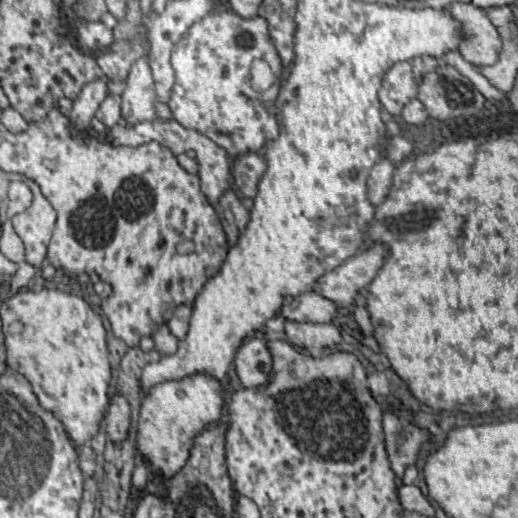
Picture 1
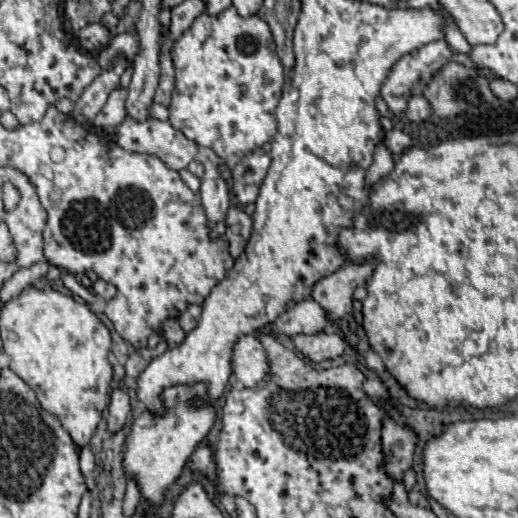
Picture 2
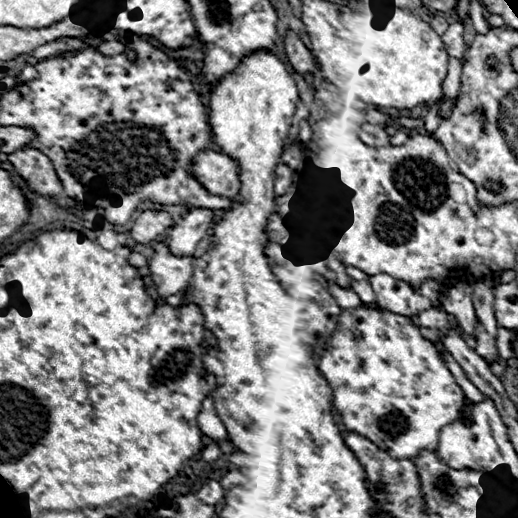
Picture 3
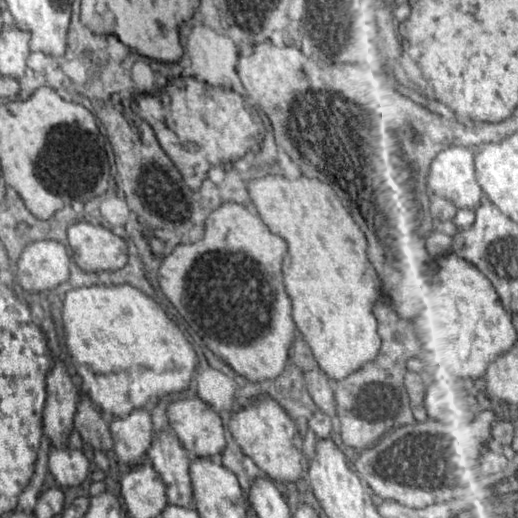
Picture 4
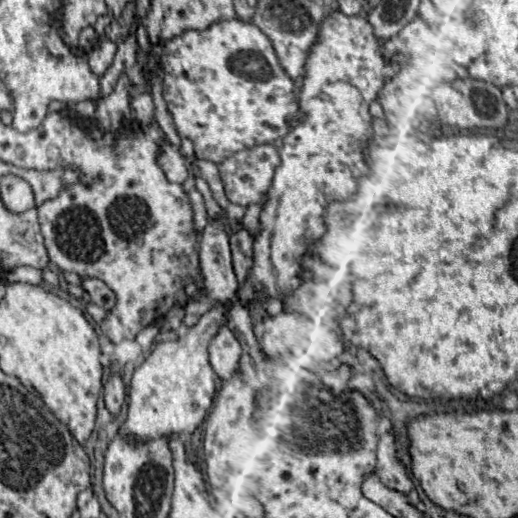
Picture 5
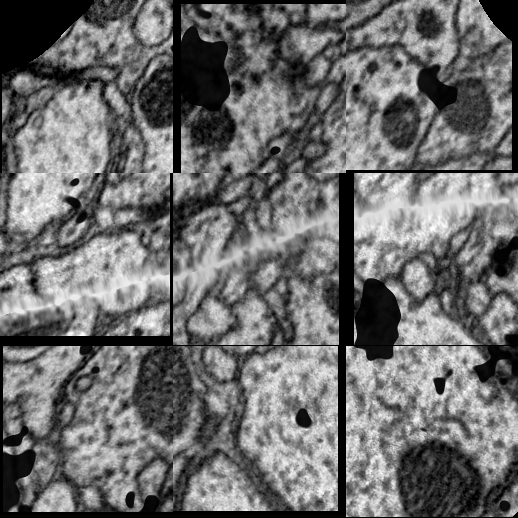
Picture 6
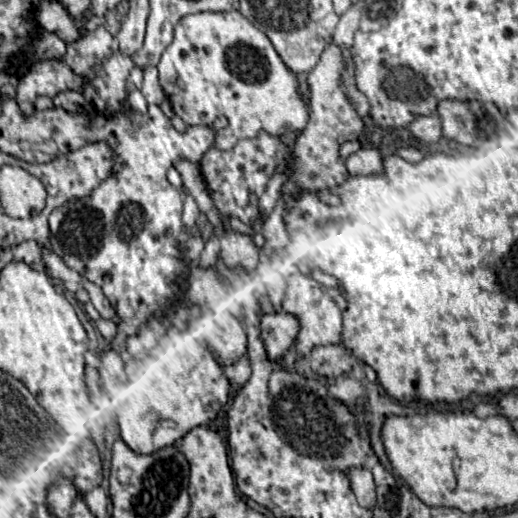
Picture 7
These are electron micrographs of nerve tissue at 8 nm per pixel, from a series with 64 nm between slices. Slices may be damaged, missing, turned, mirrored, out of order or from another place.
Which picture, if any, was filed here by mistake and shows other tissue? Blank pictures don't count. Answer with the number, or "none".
4

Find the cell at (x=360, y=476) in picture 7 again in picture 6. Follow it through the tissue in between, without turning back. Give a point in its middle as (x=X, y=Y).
(x=151, y=478)

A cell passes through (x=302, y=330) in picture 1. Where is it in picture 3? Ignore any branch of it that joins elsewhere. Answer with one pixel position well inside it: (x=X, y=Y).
(x=149, y=225)

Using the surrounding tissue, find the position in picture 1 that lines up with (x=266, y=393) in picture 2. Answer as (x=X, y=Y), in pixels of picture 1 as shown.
(x=266, y=391)

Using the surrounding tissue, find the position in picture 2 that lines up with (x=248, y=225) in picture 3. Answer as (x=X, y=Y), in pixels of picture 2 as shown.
(x=244, y=296)

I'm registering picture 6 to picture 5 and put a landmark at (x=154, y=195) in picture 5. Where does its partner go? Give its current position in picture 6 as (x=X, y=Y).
(x=247, y=136)

